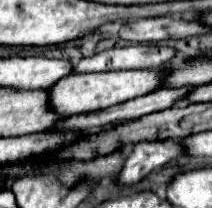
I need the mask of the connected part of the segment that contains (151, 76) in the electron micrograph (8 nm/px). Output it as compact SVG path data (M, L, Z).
M124 70L124 72L96 72L96 74L68 74L48 88L48 106L60 116L74 116L94 110L104 110L124 100L144 96L160 86L160 70Z

